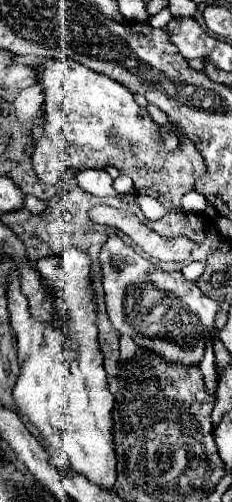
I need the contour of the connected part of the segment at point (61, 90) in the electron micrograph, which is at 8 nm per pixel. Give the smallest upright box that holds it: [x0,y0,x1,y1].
[33,59,205,209]

